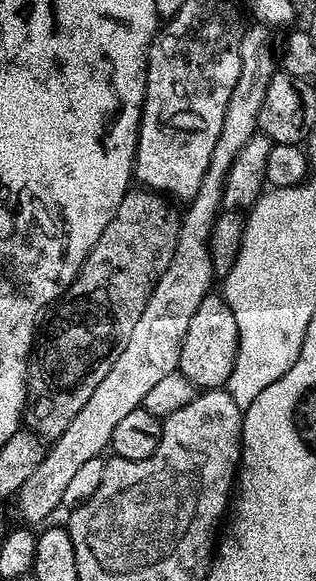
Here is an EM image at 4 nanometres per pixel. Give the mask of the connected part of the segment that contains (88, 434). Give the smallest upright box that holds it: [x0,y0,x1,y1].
[16,23,276,527]

